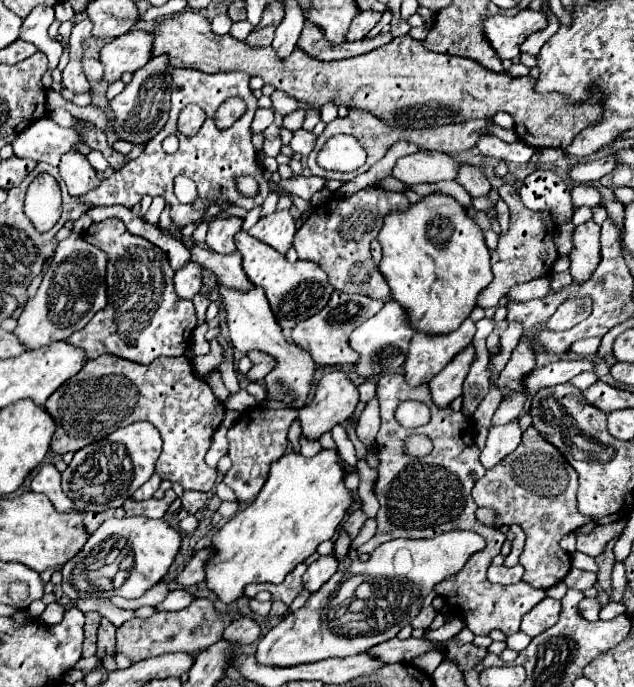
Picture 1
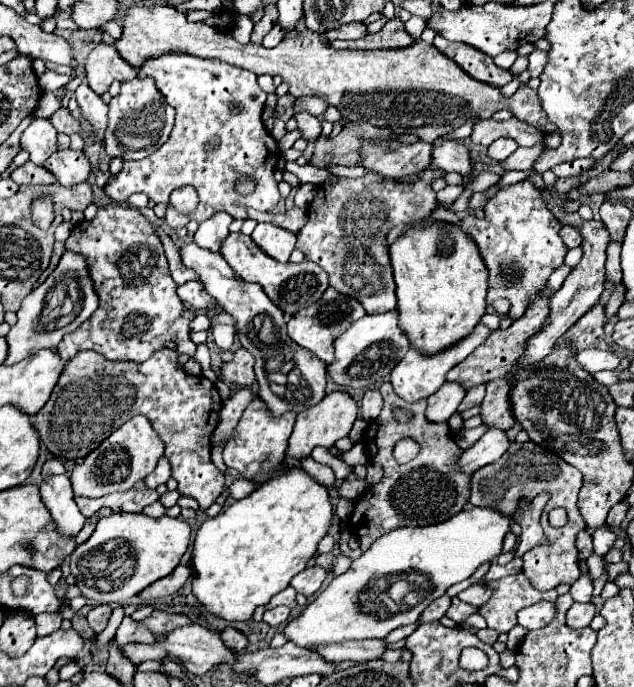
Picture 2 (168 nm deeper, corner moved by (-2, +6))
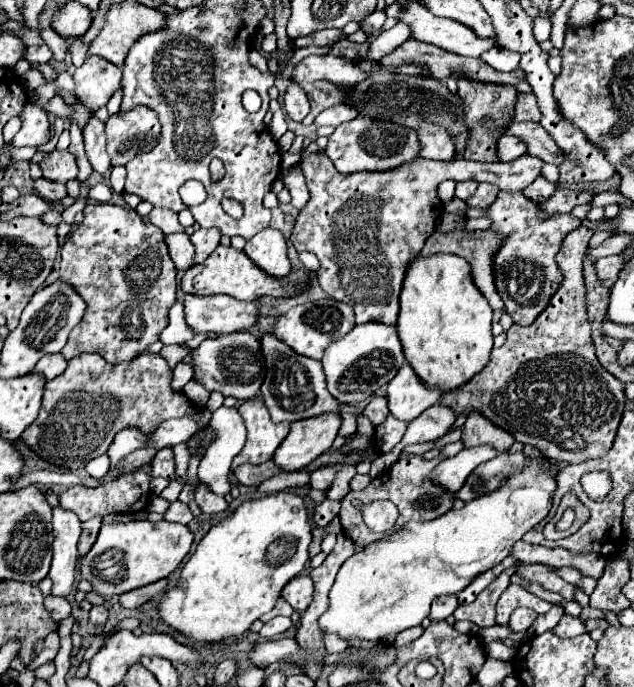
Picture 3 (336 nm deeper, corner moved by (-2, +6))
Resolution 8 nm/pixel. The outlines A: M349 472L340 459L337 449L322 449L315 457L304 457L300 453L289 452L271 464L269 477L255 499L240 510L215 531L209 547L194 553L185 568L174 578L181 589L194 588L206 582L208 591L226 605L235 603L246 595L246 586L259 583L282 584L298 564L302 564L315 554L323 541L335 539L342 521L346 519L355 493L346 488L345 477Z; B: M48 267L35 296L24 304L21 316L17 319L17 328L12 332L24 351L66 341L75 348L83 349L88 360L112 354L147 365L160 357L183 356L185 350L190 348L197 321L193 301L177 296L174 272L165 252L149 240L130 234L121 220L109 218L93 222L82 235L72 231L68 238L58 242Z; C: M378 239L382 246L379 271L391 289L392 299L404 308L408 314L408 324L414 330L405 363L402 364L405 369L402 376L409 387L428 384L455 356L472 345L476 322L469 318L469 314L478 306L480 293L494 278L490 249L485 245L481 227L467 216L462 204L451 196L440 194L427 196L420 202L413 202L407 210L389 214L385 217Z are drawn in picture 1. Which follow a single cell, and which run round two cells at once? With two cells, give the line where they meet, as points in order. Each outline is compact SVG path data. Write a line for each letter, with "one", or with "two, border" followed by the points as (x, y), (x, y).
A: two, border (207, 547), (212, 553), (205, 563), (204, 581)
B: two, border (81, 237), (105, 253), (107, 301), (101, 310), (66, 341)
C: two, border (468, 318), (452, 331), (440, 335), (430, 335), (414, 331)

